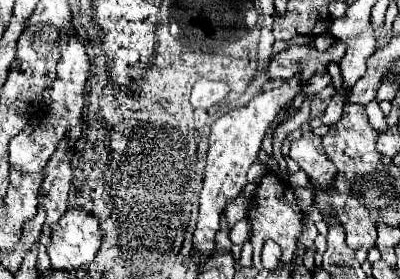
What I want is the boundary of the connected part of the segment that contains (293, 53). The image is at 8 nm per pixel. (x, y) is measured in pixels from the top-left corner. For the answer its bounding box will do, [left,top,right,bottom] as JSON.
[267,41,345,81]

